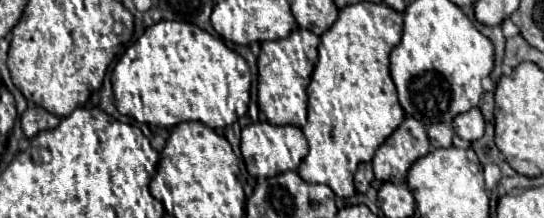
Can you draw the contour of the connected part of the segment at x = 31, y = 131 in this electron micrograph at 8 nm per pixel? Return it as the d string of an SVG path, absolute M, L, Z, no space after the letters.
M29 106L27 112L21 116L21 126L27 138L33 138L35 134L43 132L43 130L53 130L55 126L59 126L61 118L57 118L55 114L43 110L41 106Z

